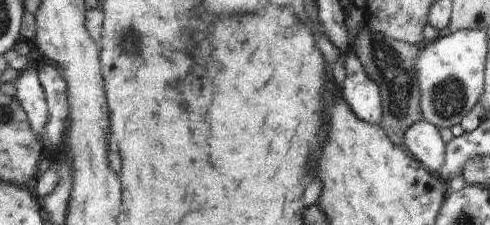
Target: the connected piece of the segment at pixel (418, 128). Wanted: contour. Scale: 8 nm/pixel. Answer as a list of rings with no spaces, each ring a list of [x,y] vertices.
[[[423,118],[405,131],[401,146],[433,172],[437,173],[442,168],[443,154],[446,154],[445,144],[435,125]]]

